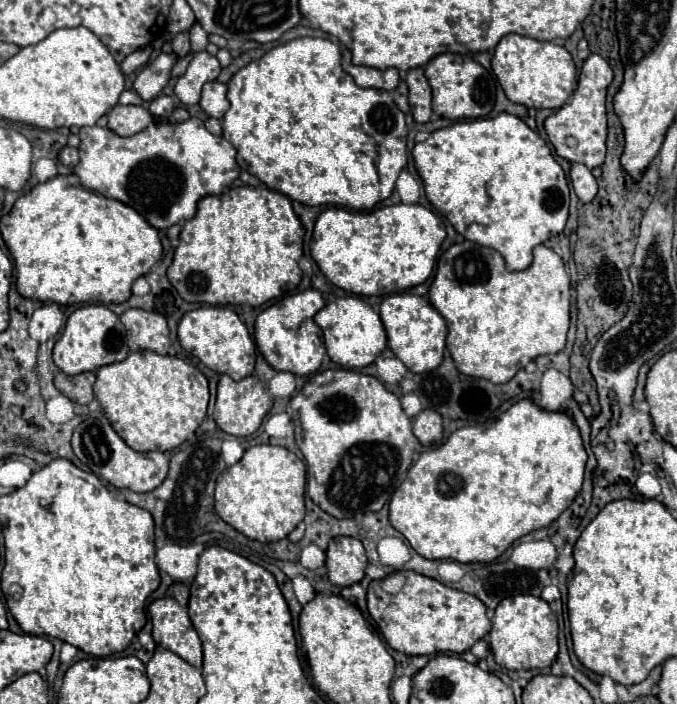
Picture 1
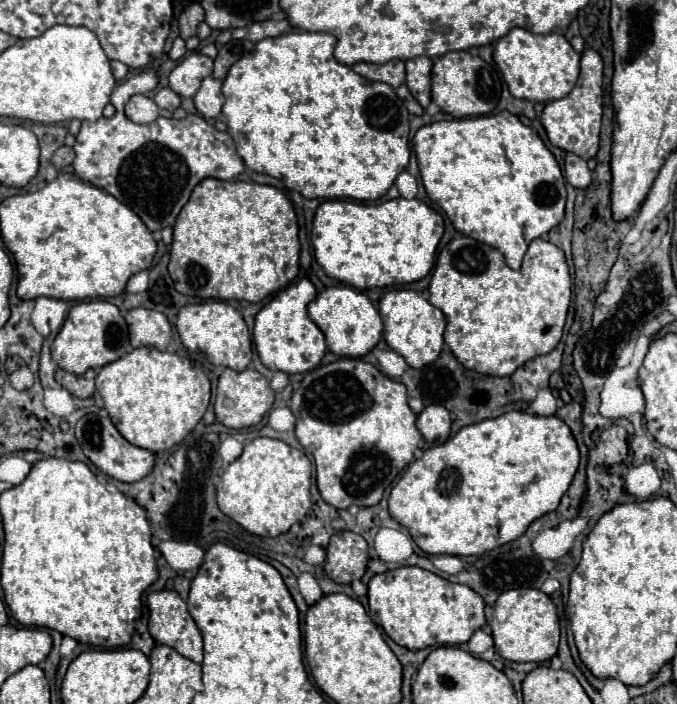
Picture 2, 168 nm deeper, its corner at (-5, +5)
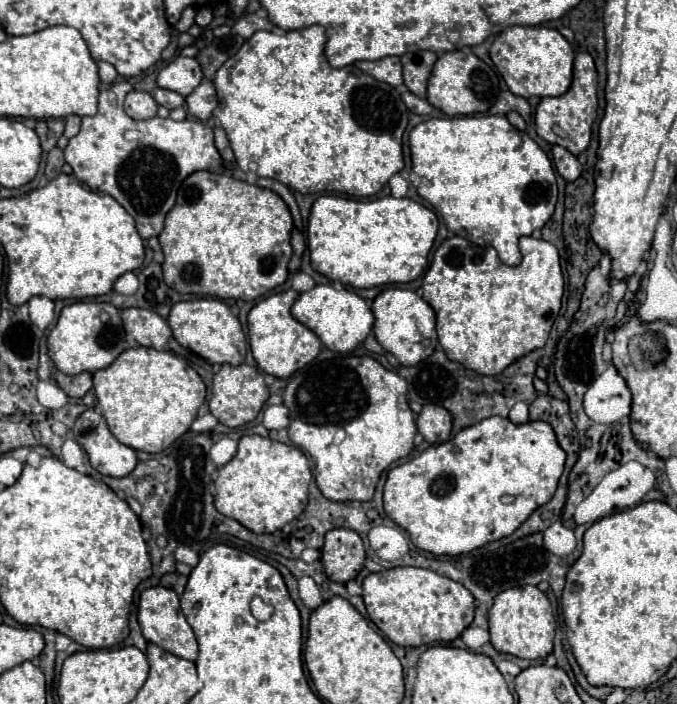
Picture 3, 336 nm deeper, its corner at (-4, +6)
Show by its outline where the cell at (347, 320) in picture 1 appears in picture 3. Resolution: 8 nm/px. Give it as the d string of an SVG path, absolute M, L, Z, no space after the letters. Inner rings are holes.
M317 284L311 290L299 294L295 304L291 306L291 314L297 322L315 332L329 350L343 354L357 348L373 328L373 314L365 300L345 288L335 290L331 284Z

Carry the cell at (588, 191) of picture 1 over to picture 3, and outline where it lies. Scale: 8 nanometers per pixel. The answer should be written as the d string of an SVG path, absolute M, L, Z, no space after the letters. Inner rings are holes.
M553 146L551 152L553 152L553 162L555 162L557 172L559 172L565 180L569 180L569 182L577 180L579 174L581 174L581 164L579 164L579 160L577 160L569 150L565 150L563 146Z

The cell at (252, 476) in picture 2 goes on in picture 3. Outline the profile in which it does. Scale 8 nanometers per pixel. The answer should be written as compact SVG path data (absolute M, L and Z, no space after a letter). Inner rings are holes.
M249 434L239 440L237 454L215 473L215 508L255 534L275 532L305 510L311 476L309 460L299 448Z

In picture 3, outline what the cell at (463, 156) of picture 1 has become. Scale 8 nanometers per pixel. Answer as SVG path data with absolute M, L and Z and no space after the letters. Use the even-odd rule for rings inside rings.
M455 116L455 118L431 118L425 120L421 124L417 124L411 134L409 134L409 148L411 148L411 162L413 162L413 172L417 176L421 176L421 184L417 188L417 194L427 200L443 218L445 226L455 232L457 236L465 236L471 242L475 242L477 246L493 246L501 258L503 264L507 266L517 266L521 262L521 252L517 248L517 242L521 236L529 236L533 230L543 228L543 224L551 218L553 210L555 210L555 202L557 202L557 182L555 182L555 172L553 166L547 158L547 154L525 134L519 132L515 126L511 126L507 122L505 116Z

